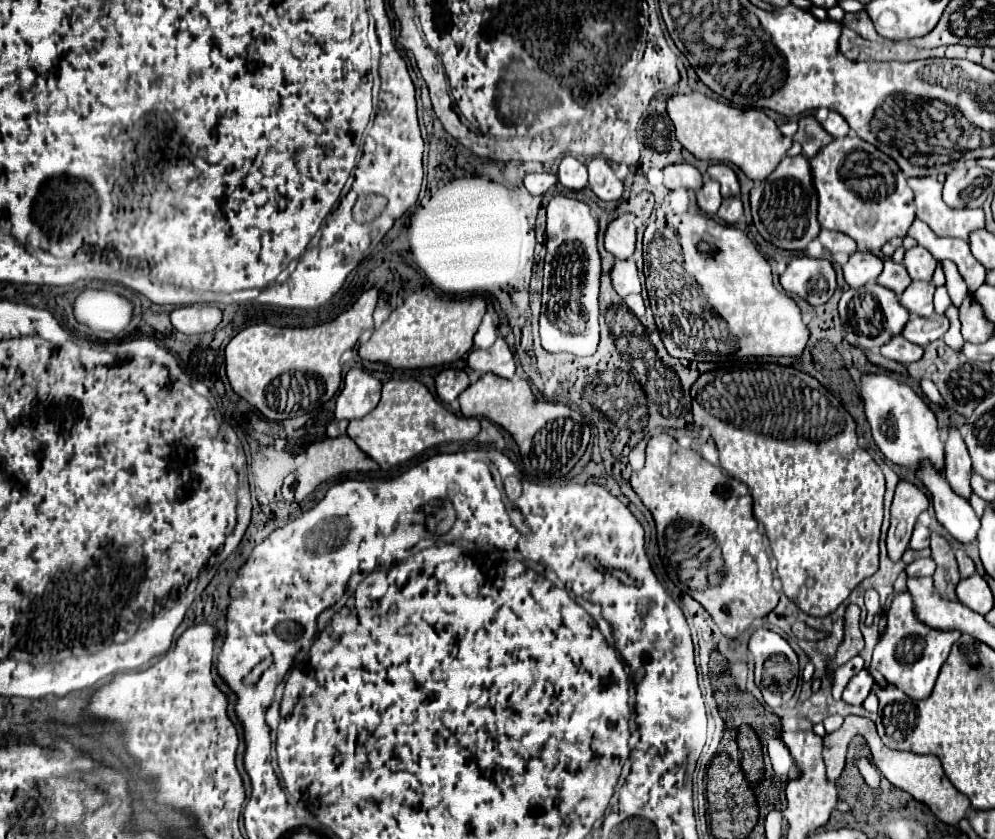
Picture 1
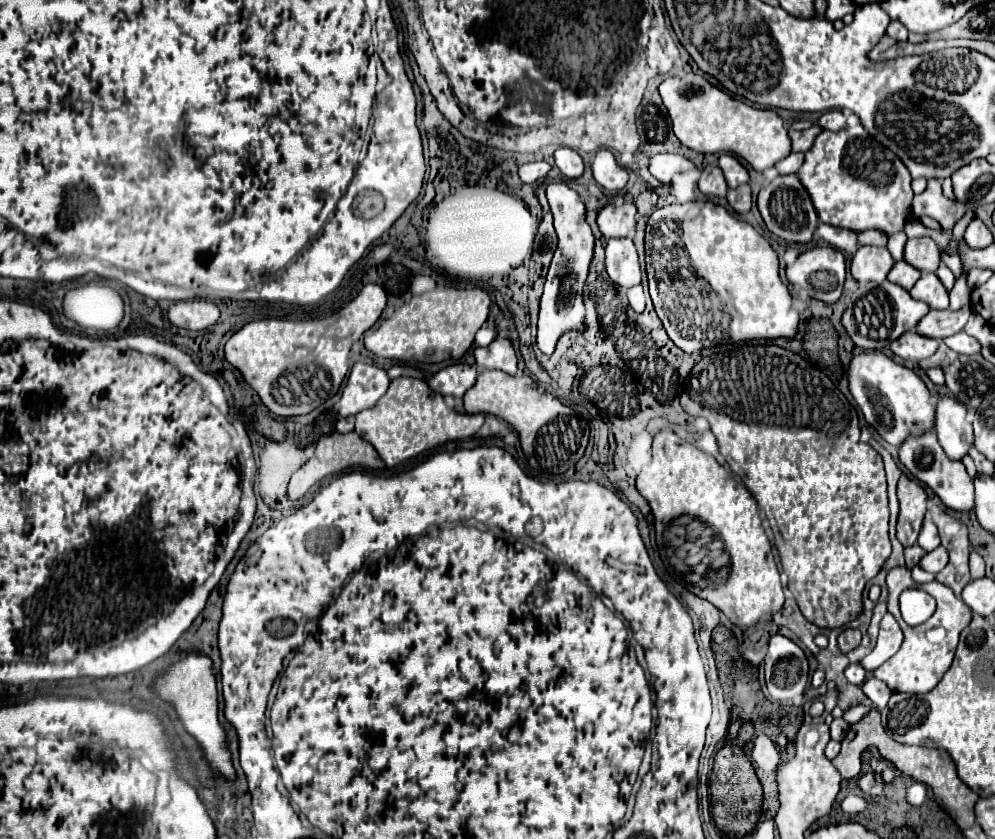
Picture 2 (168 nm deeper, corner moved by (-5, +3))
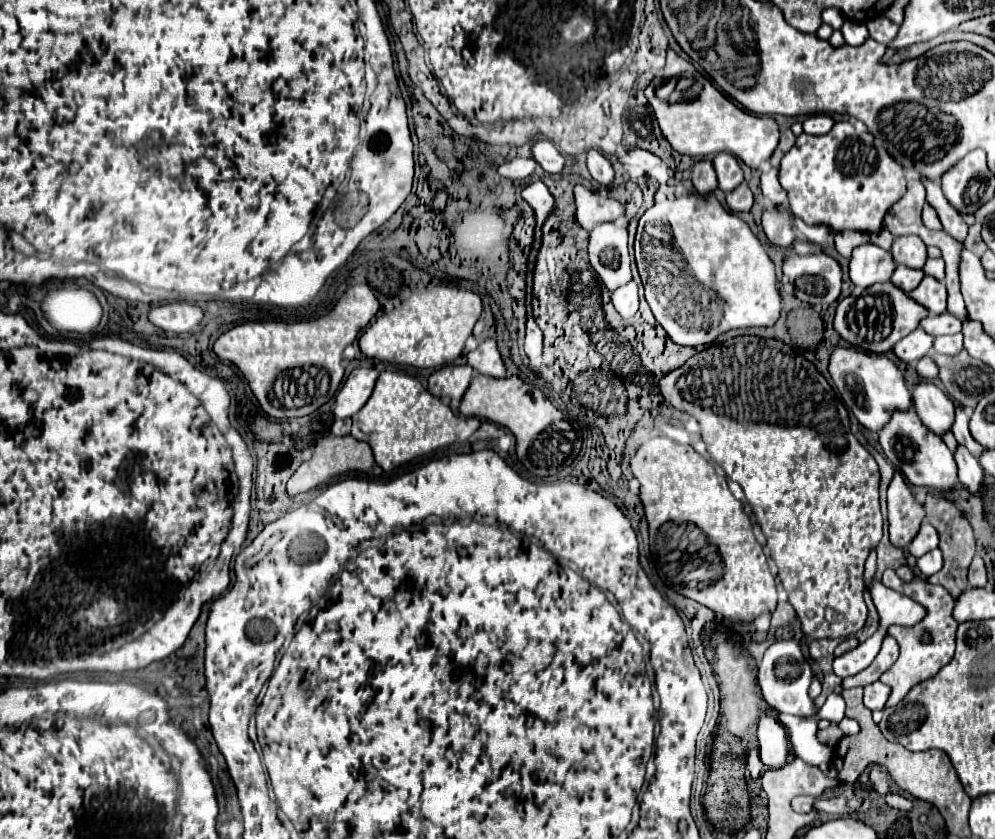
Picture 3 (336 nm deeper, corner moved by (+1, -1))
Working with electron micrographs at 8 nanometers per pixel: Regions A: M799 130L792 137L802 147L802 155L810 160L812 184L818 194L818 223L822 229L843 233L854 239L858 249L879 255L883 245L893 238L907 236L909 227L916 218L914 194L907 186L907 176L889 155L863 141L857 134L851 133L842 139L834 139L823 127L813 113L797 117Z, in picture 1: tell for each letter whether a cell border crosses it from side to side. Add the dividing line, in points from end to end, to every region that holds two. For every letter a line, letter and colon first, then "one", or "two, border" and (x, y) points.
A: two, border (834, 140), (828, 142), (809, 159)

